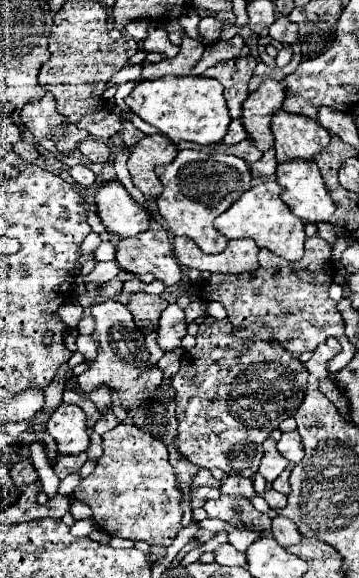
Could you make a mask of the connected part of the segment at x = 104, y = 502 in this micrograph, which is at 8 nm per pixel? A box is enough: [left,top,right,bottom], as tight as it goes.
[74,423,182,547]

